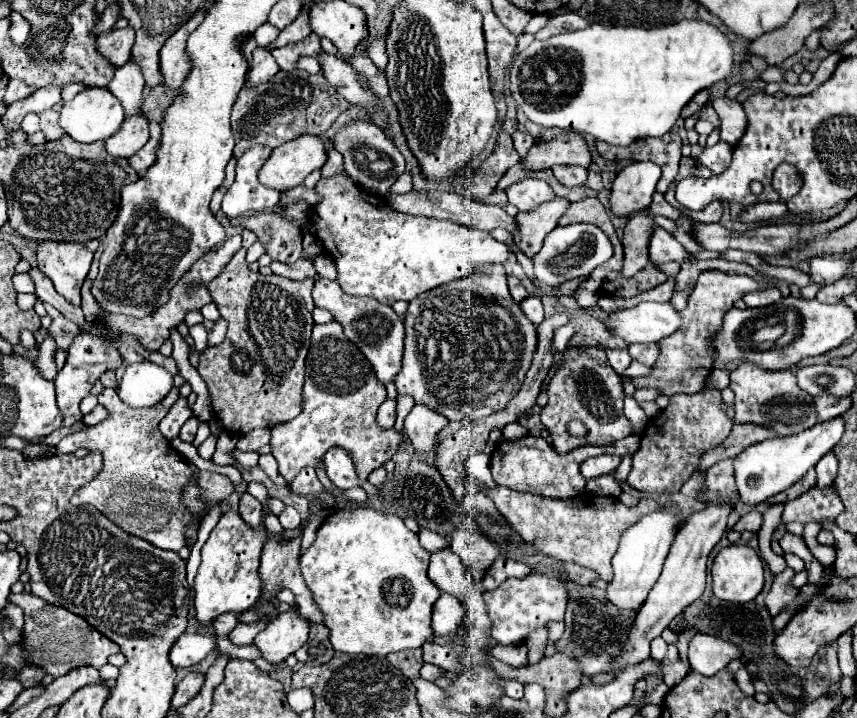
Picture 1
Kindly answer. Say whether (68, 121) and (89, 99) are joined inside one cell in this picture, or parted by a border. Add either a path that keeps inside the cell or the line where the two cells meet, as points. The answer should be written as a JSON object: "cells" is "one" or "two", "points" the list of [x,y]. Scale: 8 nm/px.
{"cells":"one","points":[[78,108]]}

